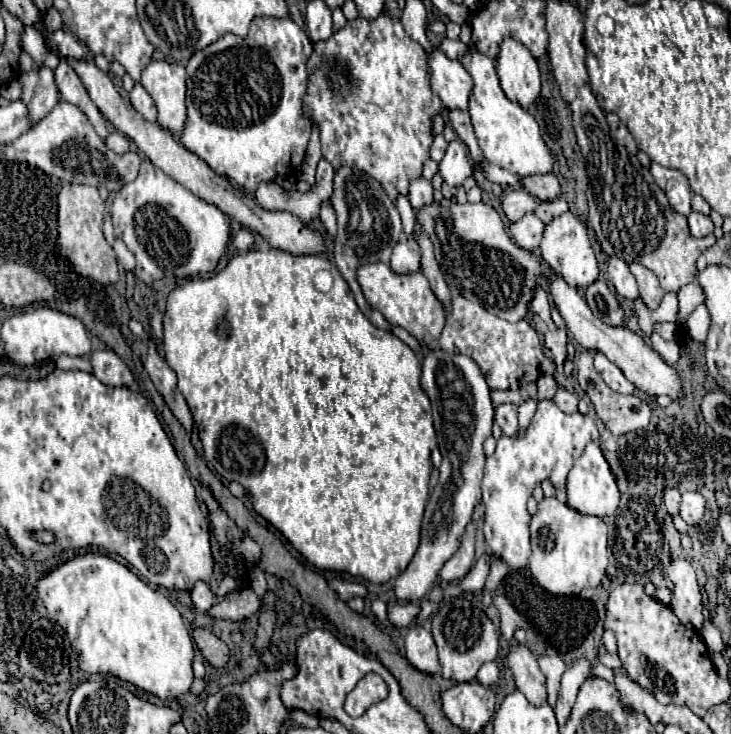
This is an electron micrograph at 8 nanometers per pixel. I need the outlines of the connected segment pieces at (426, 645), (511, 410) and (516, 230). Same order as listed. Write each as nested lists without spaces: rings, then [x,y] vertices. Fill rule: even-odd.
[[[410,626],[406,638],[404,638],[406,658],[412,666],[416,666],[420,672],[426,674],[440,674],[440,662],[438,662],[438,650],[432,638],[432,632],[424,626]]]
[[[500,404],[496,406],[496,418],[494,422],[502,428],[502,432],[506,436],[512,436],[519,431],[518,412],[516,412],[516,404]]]
[[[526,214],[514,224],[508,224],[508,232],[514,238],[514,242],[526,250],[536,250],[540,246],[540,238],[544,234],[544,222],[536,218],[536,214]]]

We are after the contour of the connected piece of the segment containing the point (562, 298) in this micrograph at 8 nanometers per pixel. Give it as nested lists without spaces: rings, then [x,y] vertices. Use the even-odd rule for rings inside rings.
[[[550,276],[550,292],[552,292],[552,298],[554,298],[554,304],[556,308],[560,310],[570,334],[576,338],[576,342],[580,346],[584,346],[586,350],[594,350],[594,352],[602,352],[606,354],[608,360],[612,360],[622,372],[624,376],[640,390],[652,394],[652,396],[660,396],[660,394],[666,394],[670,396],[672,400],[678,400],[682,398],[682,380],[678,376],[678,372],[668,366],[660,354],[656,354],[644,340],[642,336],[638,336],[636,332],[628,330],[628,328],[612,328],[612,326],[606,326],[604,322],[600,322],[592,310],[588,308],[586,300],[582,296],[578,296],[576,288],[570,288],[560,276]]]

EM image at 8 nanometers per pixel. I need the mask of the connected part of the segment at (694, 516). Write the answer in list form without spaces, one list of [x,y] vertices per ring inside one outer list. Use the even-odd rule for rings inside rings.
[[[684,492],[680,500],[680,516],[688,526],[694,526],[704,516],[704,498],[698,492]]]

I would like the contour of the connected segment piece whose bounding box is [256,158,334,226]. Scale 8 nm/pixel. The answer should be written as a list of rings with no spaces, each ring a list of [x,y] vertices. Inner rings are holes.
[[[322,158],[316,170],[316,184],[308,192],[282,190],[274,182],[262,182],[256,190],[256,202],[270,212],[290,212],[296,214],[306,226],[320,216],[322,202],[332,198],[332,166]]]

